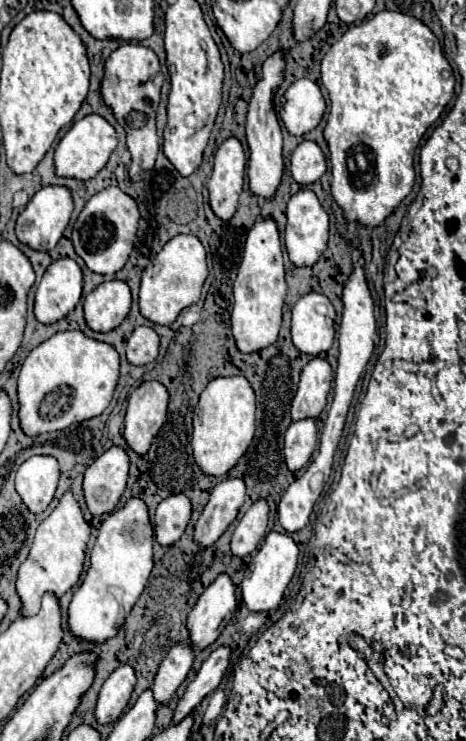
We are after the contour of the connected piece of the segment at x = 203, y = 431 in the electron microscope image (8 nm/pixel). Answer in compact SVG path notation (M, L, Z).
M219 377L213 379L199 397L193 415L193 435L191 447L193 457L203 475L225 477L243 457L245 449L255 433L255 395L245 377Z

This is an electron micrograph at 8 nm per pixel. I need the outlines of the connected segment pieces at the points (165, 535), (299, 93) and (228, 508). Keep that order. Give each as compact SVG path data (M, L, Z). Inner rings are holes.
M171 495L157 505L155 511L155 539L159 545L173 545L183 535L191 519L191 503L185 495Z
M297 79L281 97L279 117L285 129L295 137L303 137L305 133L313 131L323 113L325 99L321 89L309 79Z
M225 479L221 481L209 495L207 505L203 507L195 531L193 541L201 545L201 549L207 549L213 545L225 529L235 521L239 507L245 499L245 483L241 479Z

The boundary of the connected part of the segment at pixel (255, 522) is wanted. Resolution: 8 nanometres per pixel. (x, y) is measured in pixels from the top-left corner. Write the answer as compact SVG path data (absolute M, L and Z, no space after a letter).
M255 501L247 509L247 513L237 523L231 537L231 553L235 557L245 557L259 547L267 531L267 517L269 517L269 507L265 501Z

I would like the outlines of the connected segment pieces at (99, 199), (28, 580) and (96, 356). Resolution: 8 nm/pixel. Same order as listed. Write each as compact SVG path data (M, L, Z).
M107 187L99 193L95 193L83 211L79 213L75 225L73 225L73 247L75 253L85 261L85 265L99 275L113 275L129 259L129 253L133 249L135 235L137 235L137 221L139 211L133 197L123 193L119 187Z
M65 493L57 509L37 527L29 557L21 563L21 569L17 573L15 589L17 595L21 597L21 617L31 617L33 613L37 613L37 609L41 607L41 597L45 593L53 593L55 597L61 597L79 581L79 575L83 571L89 531L91 527L89 523L85 523L77 499L71 493Z
M81 331L55 333L27 355L19 371L17 397L23 433L35 437L101 415L111 403L117 379L119 355L111 345L89 339Z

